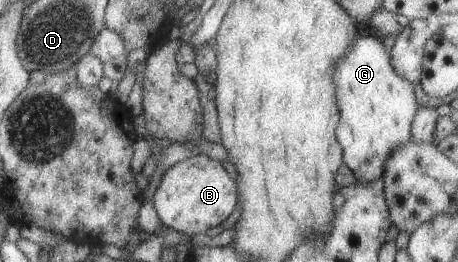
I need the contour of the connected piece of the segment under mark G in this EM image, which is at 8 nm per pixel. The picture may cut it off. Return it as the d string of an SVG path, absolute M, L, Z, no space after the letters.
M361 25L357 40L335 65L340 121L335 133L345 165L357 183L370 185L382 178L387 159L411 140L411 127L419 110L410 82L401 78L390 61L387 43Z

